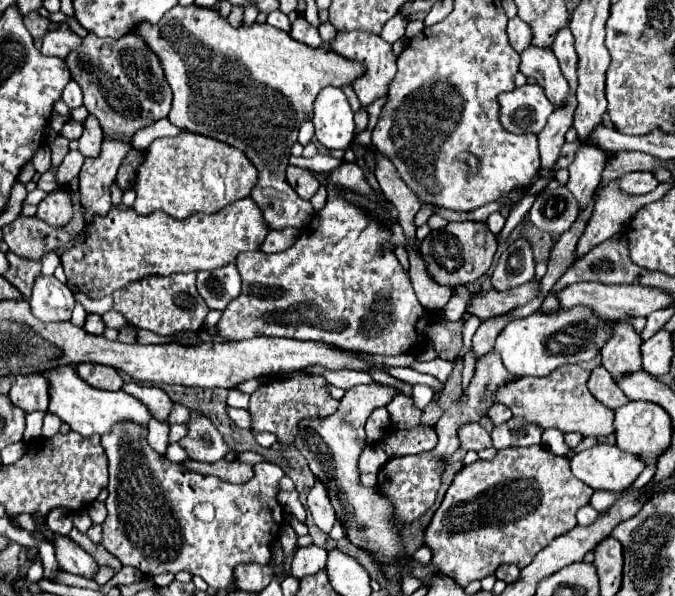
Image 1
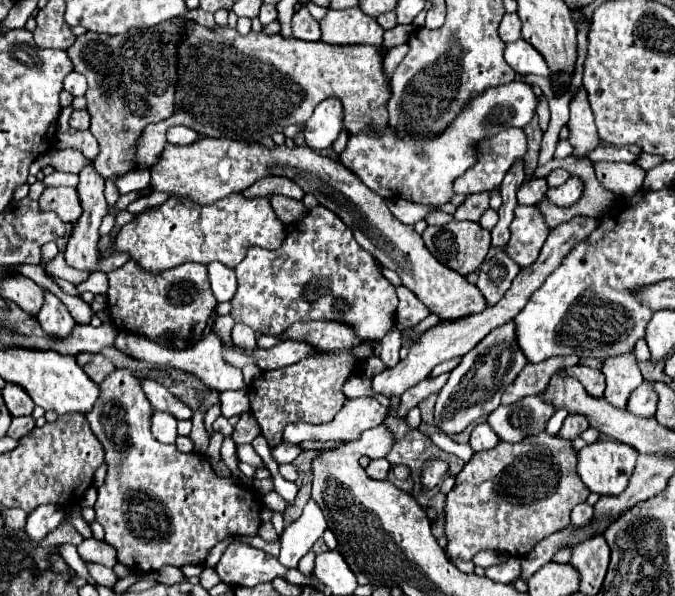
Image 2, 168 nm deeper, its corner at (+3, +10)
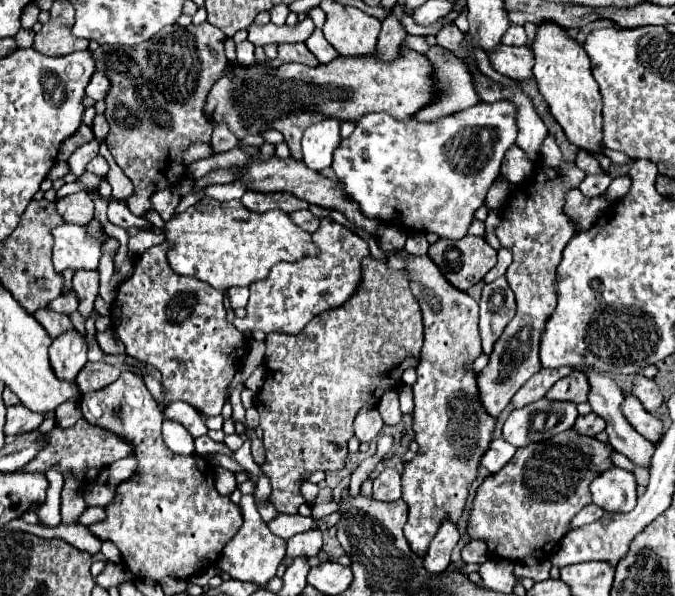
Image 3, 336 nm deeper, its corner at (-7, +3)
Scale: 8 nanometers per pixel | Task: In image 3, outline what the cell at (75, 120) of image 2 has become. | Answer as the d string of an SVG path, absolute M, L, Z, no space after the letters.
M96 115L96 119L94 119L94 137L96 139L104 139L106 135L108 135L108 121L106 121L106 117L104 115Z

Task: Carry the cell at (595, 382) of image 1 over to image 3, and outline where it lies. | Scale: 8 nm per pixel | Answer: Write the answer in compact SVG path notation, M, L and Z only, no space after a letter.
M574 371L568 377L562 377L550 393L546 393L546 399L556 399L556 401L574 401L574 403L584 403L588 401L588 379L584 373Z

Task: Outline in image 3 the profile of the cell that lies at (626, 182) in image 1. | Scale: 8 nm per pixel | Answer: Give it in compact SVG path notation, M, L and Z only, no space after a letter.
M578 151L578 155L576 155L576 161L574 161L574 165L576 165L578 169L586 171L588 175L604 175L604 171L602 171L602 167L600 167L598 159L596 159L594 155L586 153L586 151Z

